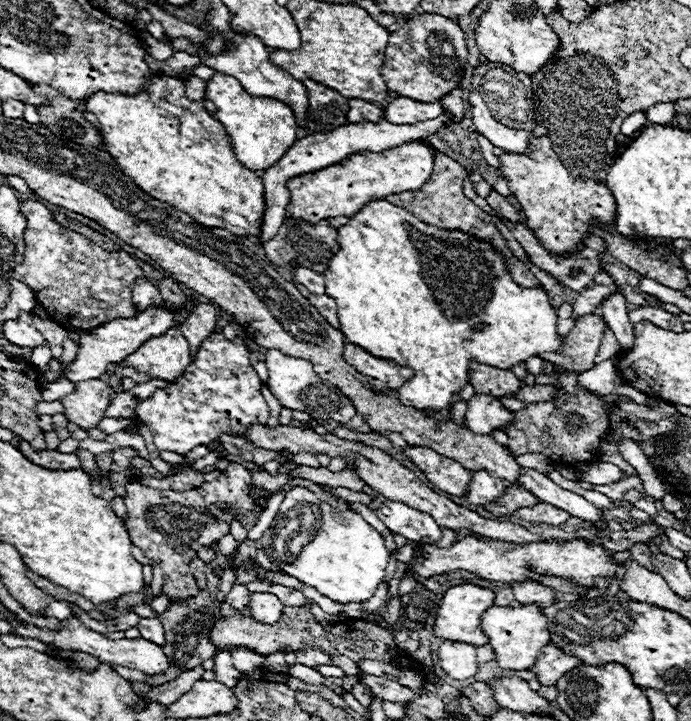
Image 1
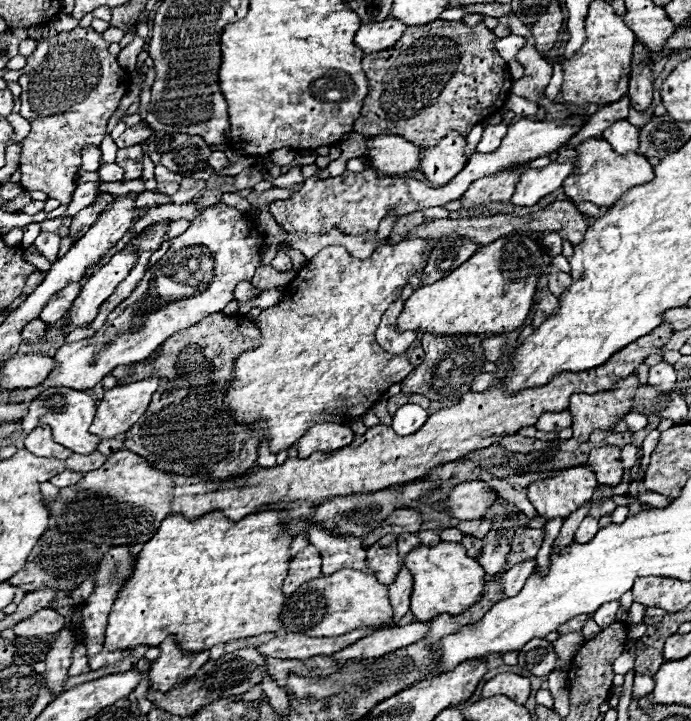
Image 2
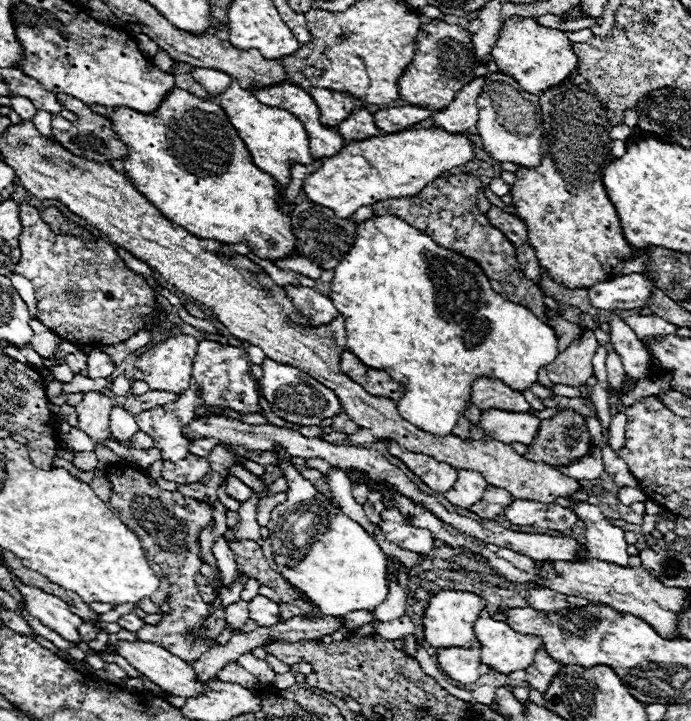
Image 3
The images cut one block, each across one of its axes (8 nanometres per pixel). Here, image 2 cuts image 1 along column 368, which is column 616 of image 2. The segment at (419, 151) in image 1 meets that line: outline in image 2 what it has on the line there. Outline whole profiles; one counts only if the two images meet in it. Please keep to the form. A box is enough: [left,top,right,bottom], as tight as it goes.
[529,138,654,206]

